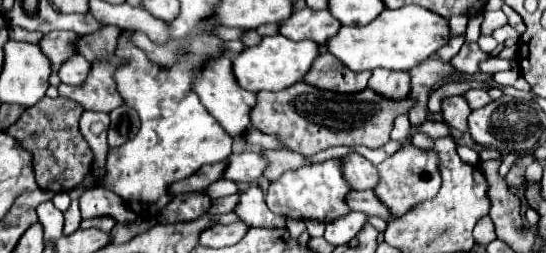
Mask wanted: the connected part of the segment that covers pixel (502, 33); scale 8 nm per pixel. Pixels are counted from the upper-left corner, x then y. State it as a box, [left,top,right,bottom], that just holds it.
[493,24,520,44]

